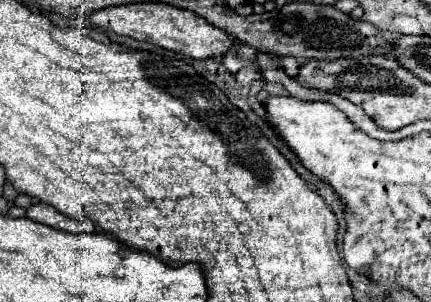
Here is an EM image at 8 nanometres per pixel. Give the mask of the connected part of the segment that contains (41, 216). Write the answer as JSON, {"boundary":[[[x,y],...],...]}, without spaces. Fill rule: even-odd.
{"boundary":[[[34,204],[26,210],[28,218],[34,220],[34,222],[40,222],[40,224],[48,224],[52,228],[62,228],[66,232],[94,232],[96,226],[92,220],[84,218],[84,220],[76,220],[76,218],[70,218],[70,216],[64,216],[60,214],[56,208],[48,206],[48,204]]]}

